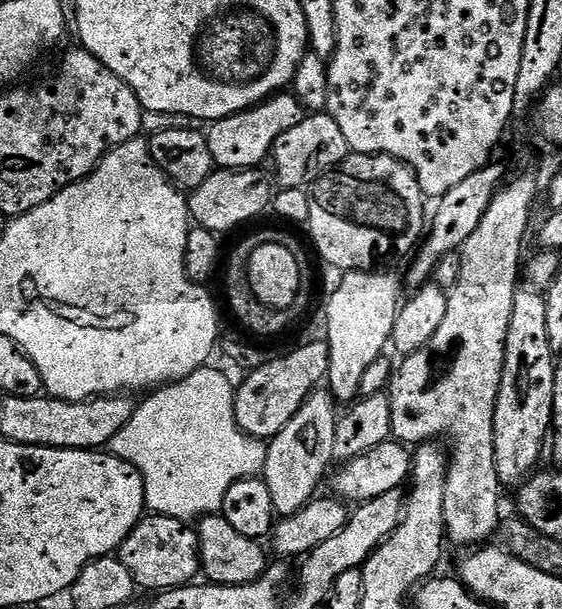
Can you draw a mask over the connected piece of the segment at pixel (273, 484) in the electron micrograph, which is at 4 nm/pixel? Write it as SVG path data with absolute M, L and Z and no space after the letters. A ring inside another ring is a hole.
M318 387L313 390L313 394L303 403L296 415L268 442L265 450L265 467L263 470L263 480L267 483L267 491L271 491L271 499L275 503L275 511L278 518L290 517L301 509L307 507L309 502L318 496L317 488L321 485L321 480L330 472L329 464L334 464L335 458L335 431L339 420L339 402L328 388Z

